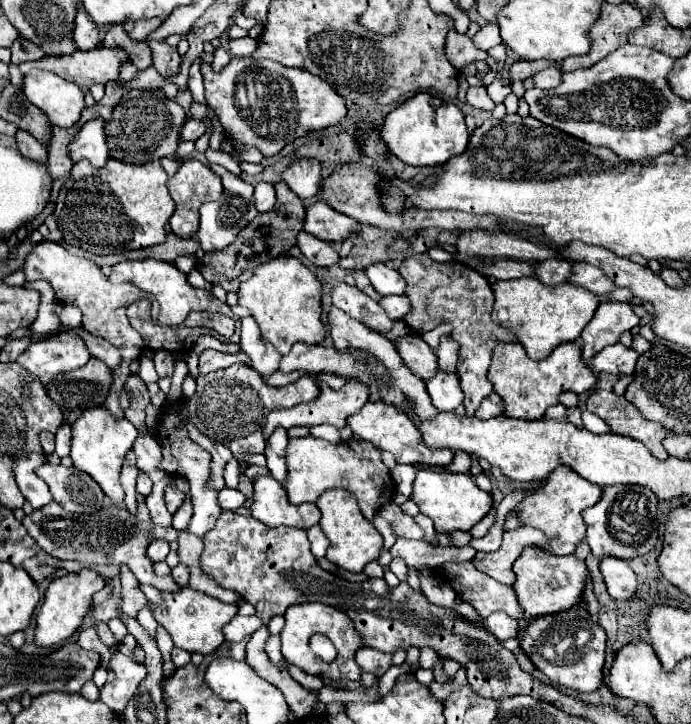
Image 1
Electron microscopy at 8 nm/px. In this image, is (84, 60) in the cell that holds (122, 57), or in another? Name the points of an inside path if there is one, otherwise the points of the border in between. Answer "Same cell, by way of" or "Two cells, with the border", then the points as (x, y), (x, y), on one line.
Same cell, by way of (103, 62)

